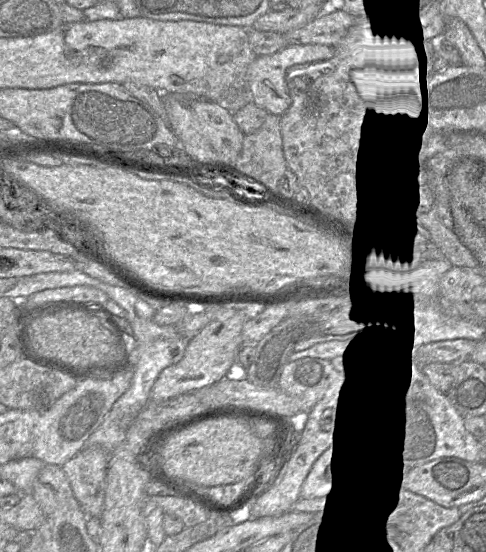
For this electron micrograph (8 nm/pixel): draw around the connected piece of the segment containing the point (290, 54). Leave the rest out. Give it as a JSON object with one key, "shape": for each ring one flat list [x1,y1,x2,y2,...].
{"shape":[[309,44,287,45,274,54,257,57,248,66,246,71,246,82,251,91,253,102,268,113,281,117,292,103,287,86,287,74,297,67,327,61,333,55,334,47,321,44]]}

